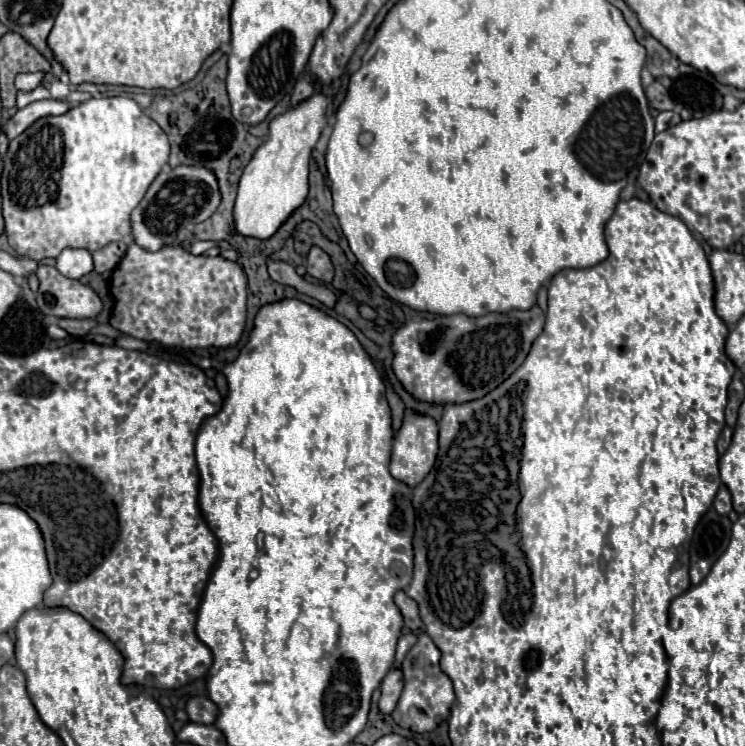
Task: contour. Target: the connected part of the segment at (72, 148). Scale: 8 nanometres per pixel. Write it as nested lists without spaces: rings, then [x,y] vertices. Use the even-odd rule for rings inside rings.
[[[92,97],[92,99],[88,99],[88,101],[80,103],[80,105],[74,105],[64,115],[48,115],[48,117],[42,117],[42,119],[34,121],[22,135],[18,135],[18,137],[14,137],[10,141],[8,153],[4,157],[4,169],[2,169],[2,213],[4,213],[4,221],[6,221],[6,237],[8,237],[10,247],[24,259],[42,261],[42,259],[56,259],[60,255],[60,251],[66,249],[66,247],[86,249],[86,251],[94,253],[96,249],[102,249],[102,247],[106,247],[112,241],[124,241],[130,235],[130,229],[132,229],[132,223],[130,223],[132,209],[138,207],[138,203],[146,195],[148,187],[152,185],[152,181],[160,173],[162,165],[168,163],[168,155],[170,155],[170,145],[168,145],[166,133],[130,97],[100,97],[100,99]]]

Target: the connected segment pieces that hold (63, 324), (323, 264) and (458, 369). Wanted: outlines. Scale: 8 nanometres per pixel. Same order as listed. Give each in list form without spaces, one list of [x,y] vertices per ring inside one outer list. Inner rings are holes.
[[[58,319],[56,325],[64,331],[68,331],[70,335],[84,337],[96,325],[96,321],[94,319]]]
[[[312,247],[310,253],[306,255],[306,271],[322,281],[332,281],[334,277],[334,267],[332,261],[328,257],[326,251],[322,251],[320,247]]]
[[[534,305],[526,311],[508,311],[508,313],[488,313],[482,317],[468,315],[440,315],[434,319],[410,321],[400,327],[392,339],[394,361],[392,369],[396,377],[402,381],[404,389],[416,395],[418,399],[426,399],[430,403],[466,403],[478,397],[484,397],[488,391],[498,387],[520,363],[526,359],[532,341],[540,335],[544,327],[544,311]]]

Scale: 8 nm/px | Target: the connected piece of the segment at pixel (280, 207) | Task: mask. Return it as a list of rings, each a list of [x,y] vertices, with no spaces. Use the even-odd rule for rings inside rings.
[[[316,93],[312,95],[312,99],[308,99],[308,103],[300,103],[300,107],[294,107],[284,115],[278,115],[270,123],[266,143],[258,147],[256,155],[246,165],[238,185],[238,197],[234,205],[238,233],[268,239],[290,217],[290,213],[304,203],[308,195],[308,161],[326,125],[326,105],[326,95]]]

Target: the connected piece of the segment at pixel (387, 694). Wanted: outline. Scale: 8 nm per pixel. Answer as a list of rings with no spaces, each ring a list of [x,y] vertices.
[[[394,669],[394,671],[390,671],[390,673],[384,677],[384,681],[382,681],[382,685],[380,685],[382,697],[380,697],[380,701],[378,701],[378,711],[380,711],[380,713],[390,715],[390,713],[394,711],[394,707],[396,707],[396,703],[398,703],[398,699],[400,699],[402,687],[404,687],[404,679],[402,679],[402,675],[400,675],[400,669]]]

